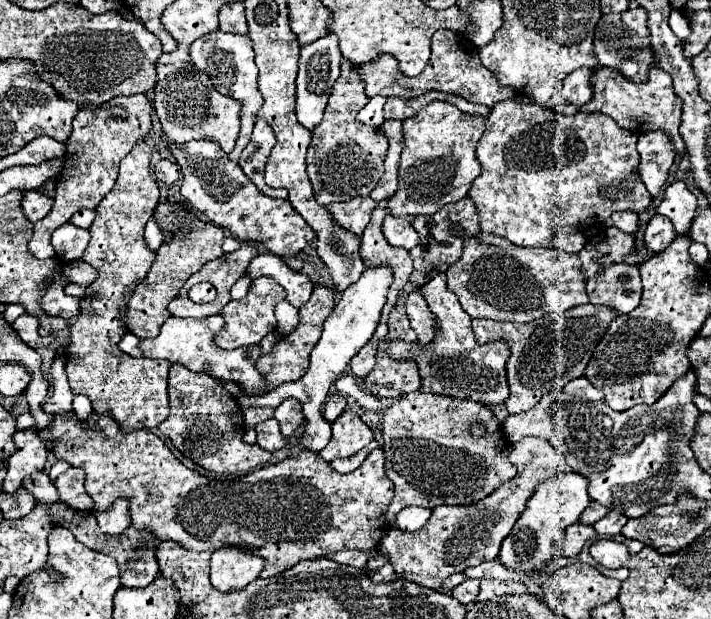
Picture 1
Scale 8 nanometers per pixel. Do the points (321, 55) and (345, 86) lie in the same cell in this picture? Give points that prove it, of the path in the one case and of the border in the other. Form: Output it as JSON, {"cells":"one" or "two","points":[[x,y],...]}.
{"cells":"two","points":[[311,131],[322,122],[329,95],[338,76],[340,76],[341,61],[343,59]]}

